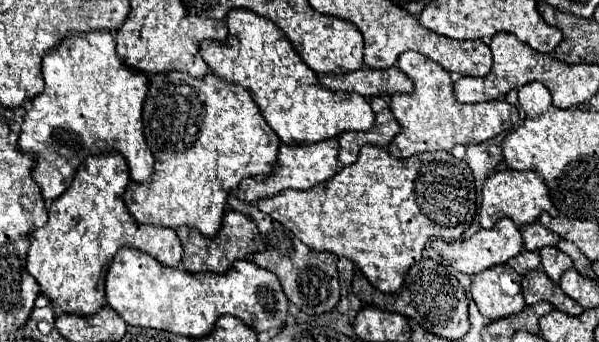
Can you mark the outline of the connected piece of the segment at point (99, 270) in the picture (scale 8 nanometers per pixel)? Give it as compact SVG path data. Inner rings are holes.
M117 151L89 155L79 165L71 187L49 203L49 221L29 235L27 271L41 285L41 293L57 303L63 313L93 315L103 307L107 267L121 247L145 251L167 267L177 267L181 261L181 243L175 231L139 225L131 219L123 203L127 179L127 161Z

